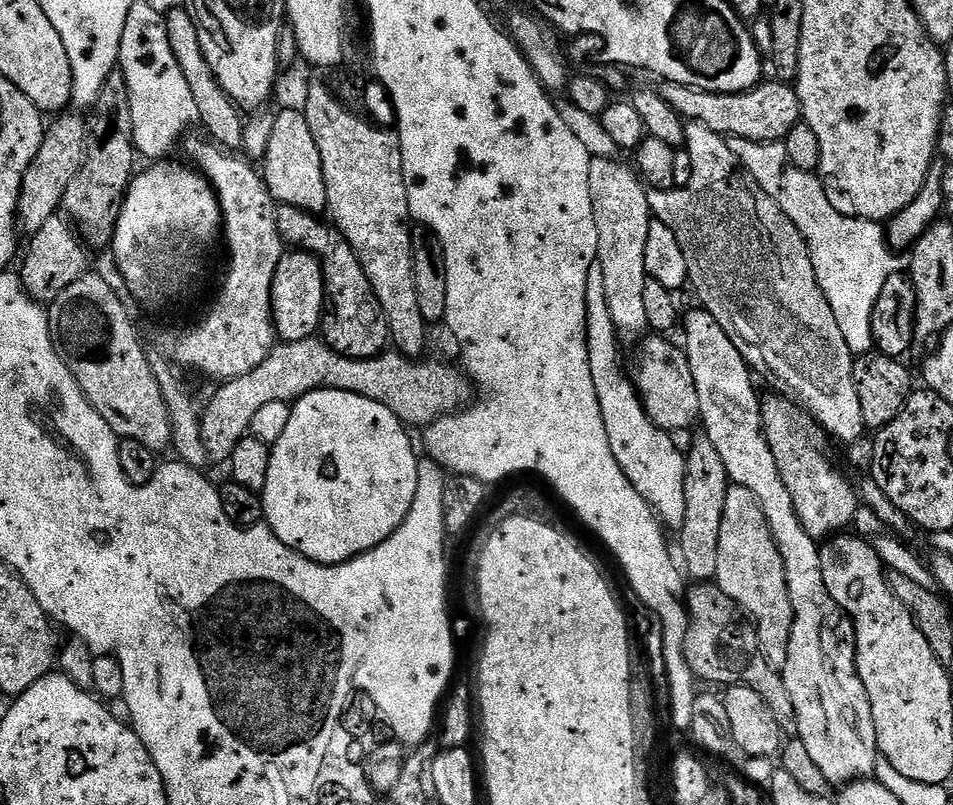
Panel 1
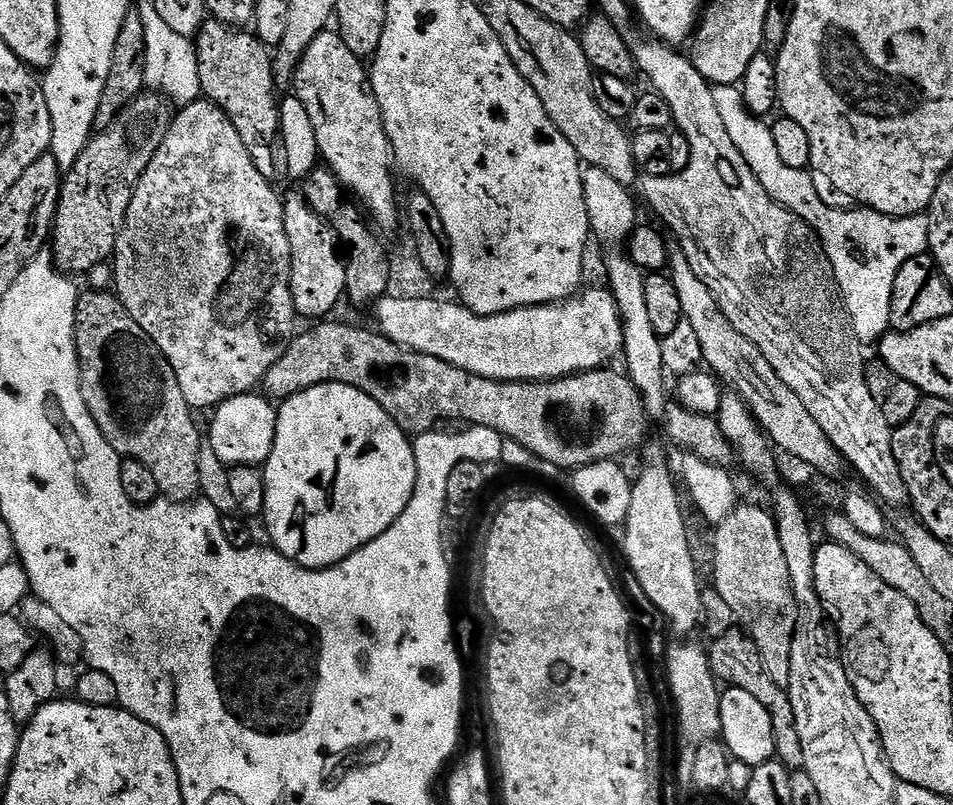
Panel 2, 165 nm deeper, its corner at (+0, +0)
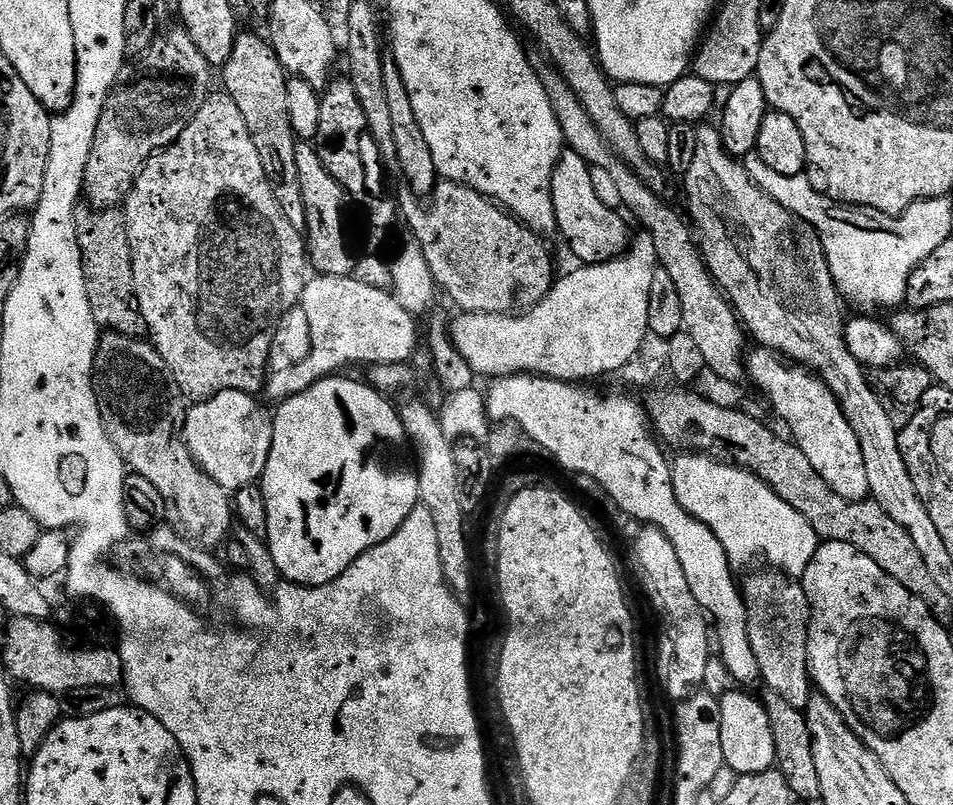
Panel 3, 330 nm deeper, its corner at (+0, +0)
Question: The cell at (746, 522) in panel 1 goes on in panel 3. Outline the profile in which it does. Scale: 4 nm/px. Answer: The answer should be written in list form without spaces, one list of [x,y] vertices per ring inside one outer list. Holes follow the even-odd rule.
[[[775,570],[756,572],[742,584],[748,615],[750,644],[758,660],[760,680],[767,691],[790,702],[790,706],[807,709],[814,695],[808,670],[808,621],[810,609],[803,583]]]

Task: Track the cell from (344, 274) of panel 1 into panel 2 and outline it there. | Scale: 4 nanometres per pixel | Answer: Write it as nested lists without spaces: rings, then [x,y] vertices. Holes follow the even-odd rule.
[[[318,166],[309,176],[304,177],[302,191],[308,205],[334,229],[337,241],[341,245],[349,244],[352,247],[352,257],[347,257],[346,260],[347,299],[368,306],[375,305],[377,300],[383,300],[387,290],[387,279],[390,278],[390,252],[388,248],[384,249],[383,242],[375,236],[377,233],[370,227],[365,213],[355,203],[352,205],[344,201],[344,185],[326,166]]]

